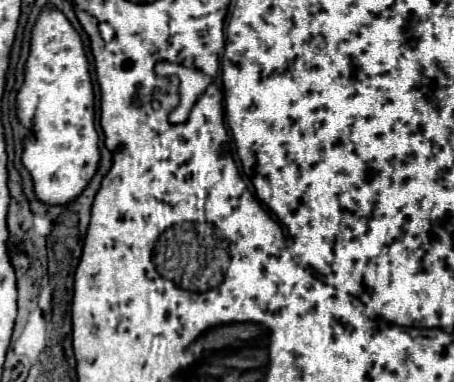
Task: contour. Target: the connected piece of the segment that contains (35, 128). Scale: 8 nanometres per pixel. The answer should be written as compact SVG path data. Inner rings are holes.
M53 8L37 18L31 54L25 64L25 82L17 94L17 116L25 124L23 164L33 176L35 194L45 204L75 200L93 178L99 162L95 130L93 86L81 36L69 20Z

